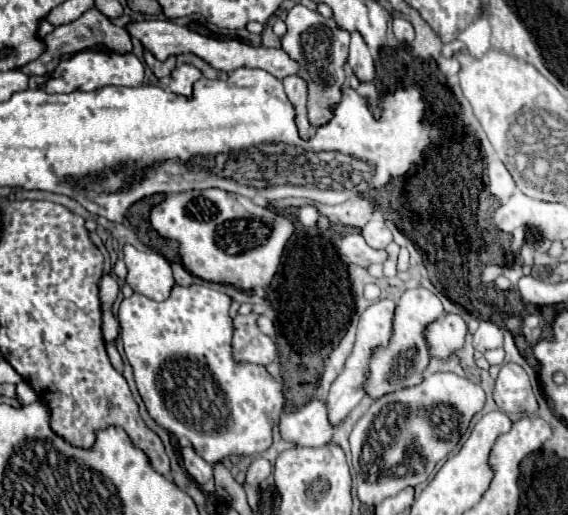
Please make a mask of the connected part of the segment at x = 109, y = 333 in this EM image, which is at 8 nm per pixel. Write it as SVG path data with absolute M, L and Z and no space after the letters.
M106 310L102 315L102 333L107 343L113 343L117 341L119 333L121 333L121 325L119 325L119 319L115 317L111 310Z

